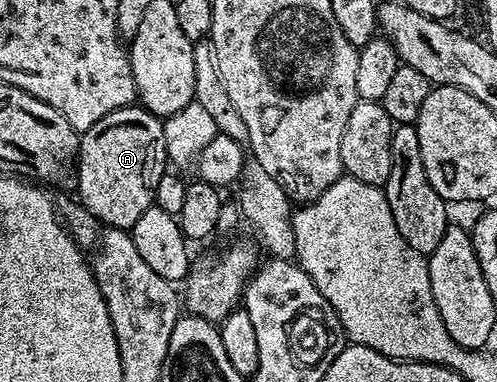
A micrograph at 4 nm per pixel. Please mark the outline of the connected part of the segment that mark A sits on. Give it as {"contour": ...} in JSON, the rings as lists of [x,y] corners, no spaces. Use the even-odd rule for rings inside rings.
{"contour":[[[143,106],[119,108],[106,114],[102,122],[94,122],[94,126],[87,128],[80,136],[78,182],[75,191],[80,203],[86,206],[86,210],[90,210],[90,214],[94,214],[94,218],[100,221],[101,225],[131,230],[134,222],[138,222],[138,218],[142,218],[142,214],[146,214],[146,210],[155,205],[158,178],[166,175],[164,164],[168,163],[164,120]]]}

